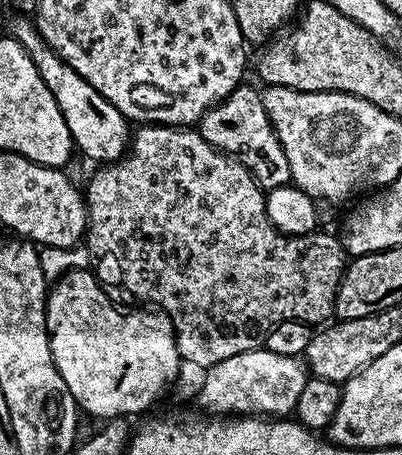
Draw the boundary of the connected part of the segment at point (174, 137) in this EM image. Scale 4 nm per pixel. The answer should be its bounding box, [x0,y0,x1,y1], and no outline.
[83,124,347,370]

